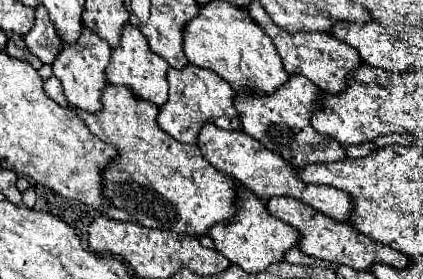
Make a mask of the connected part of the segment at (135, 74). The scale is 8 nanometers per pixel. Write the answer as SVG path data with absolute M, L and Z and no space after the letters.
M126 24L120 38L120 46L112 50L110 64L106 68L106 80L112 84L130 86L136 96L150 100L156 106L162 106L168 98L168 80L166 80L168 68L170 68L168 62L150 50L144 34L134 24Z

